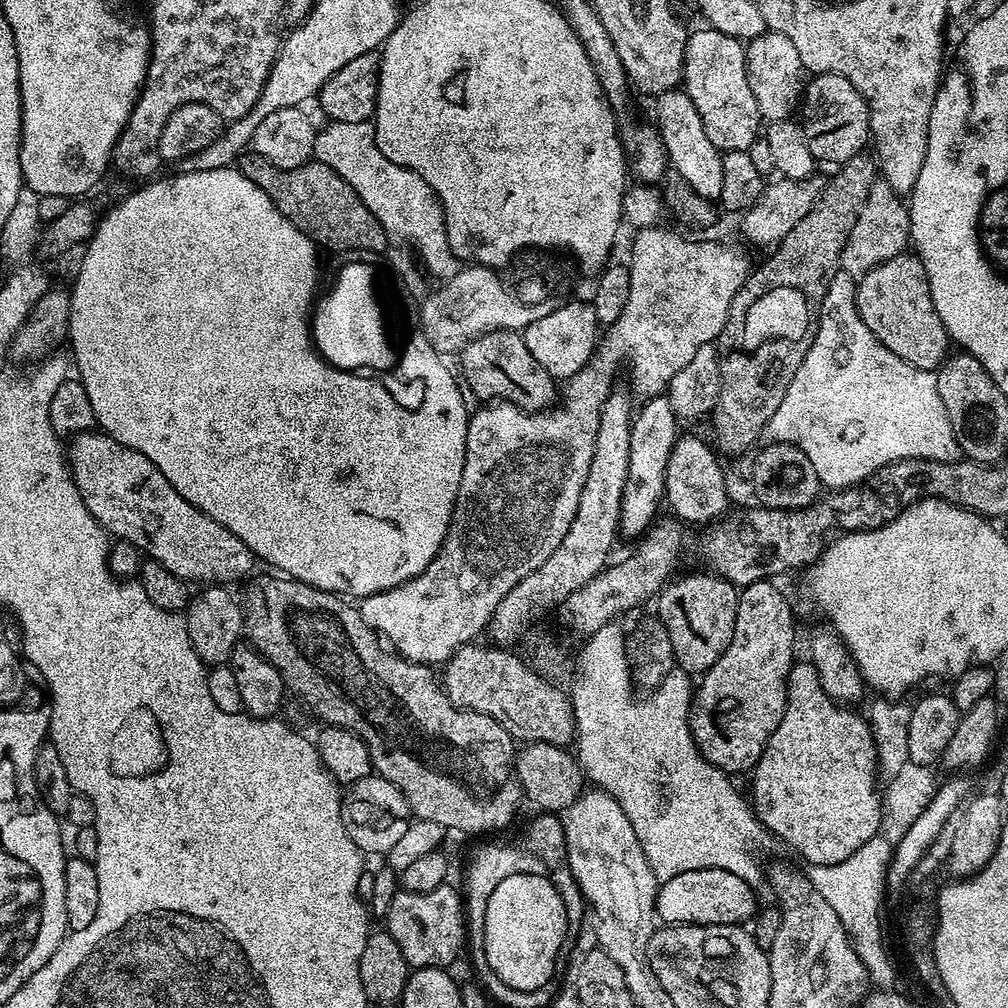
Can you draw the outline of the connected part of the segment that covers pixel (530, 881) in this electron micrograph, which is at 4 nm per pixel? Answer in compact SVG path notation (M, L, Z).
M512 874L494 886L484 911L484 957L499 983L527 992L549 987L560 947L568 939L568 915L562 896L546 877Z

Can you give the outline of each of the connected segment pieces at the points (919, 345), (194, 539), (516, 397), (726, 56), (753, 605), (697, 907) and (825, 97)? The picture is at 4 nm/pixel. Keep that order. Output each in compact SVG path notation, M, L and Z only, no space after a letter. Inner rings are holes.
M915 254L895 256L874 266L865 276L859 277L856 286L856 305L862 322L870 326L870 334L874 334L874 338L878 338L878 342L882 342L886 350L898 354L902 362L910 362L910 366L927 372L936 372L948 359L950 337L946 326L942 326L942 318L938 318L934 310L934 298L930 298L930 282L919 256Z
M93 430L71 437L66 456L78 486L78 494L82 494L82 502L86 502L86 510L94 514L109 537L132 543L147 559L157 560L166 566L166 570L170 570L170 574L178 574L178 578L189 582L204 580L200 582L215 582L224 586L229 583L227 580L240 580L243 576L253 575L254 557L242 538L230 534L226 526L190 506L190 502L186 502L186 498L182 498L182 494L178 494L178 490L166 482L166 474L162 474L162 470L158 470L158 466L154 466L146 454L130 450L130 446L122 446L122 442L110 438L107 432Z
M502 329L476 337L459 351L458 359L464 371L463 383L466 388L468 383L469 390L480 402L503 402L526 412L539 412L557 399L557 381L538 366L534 354L526 350L526 342L519 331Z
M700 26L688 37L684 55L682 89L702 118L710 142L721 153L747 152L762 132L758 101L747 82L745 45L730 34Z
M771 579L759 580L753 584L743 585L739 589L738 610L734 618L734 638L730 638L730 646L726 646L722 658L718 658L718 662L714 662L714 666L710 666L707 672L699 677L694 688L692 707L688 710L688 729L692 732L697 750L706 758L706 762L718 766L723 772L729 774L735 774L735 772L751 773L758 762L758 758L762 758L762 750L766 750L766 742L770 742L770 734L774 734L774 730L778 730L778 722L782 722L782 714L786 710L786 682L794 663L792 647L796 644L796 620L792 617L792 608L788 605L787 598L772 584L775 583Z
M686 870L663 881L656 890L656 915L665 925L738 924L751 921L758 911L753 885L730 870Z
M821 72L807 81L803 90L798 123L804 130L806 146L817 161L829 160L832 166L845 164L859 152L865 151L870 140L868 131L868 103L850 86L846 78L833 72ZM864 143L866 145L864 145Z

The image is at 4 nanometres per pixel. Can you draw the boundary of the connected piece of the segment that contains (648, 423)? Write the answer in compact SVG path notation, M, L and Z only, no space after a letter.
M667 395L653 396L641 404L644 405L641 408L639 405L632 418L630 464L626 470L626 488L622 490L619 529L623 535L637 537L653 523L656 503L664 500L664 471L670 462L670 450L674 450L678 435L678 421Z

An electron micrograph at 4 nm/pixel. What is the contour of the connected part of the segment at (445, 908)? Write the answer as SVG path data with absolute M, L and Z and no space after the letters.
M446 882L438 890L426 890L424 894L414 894L398 890L386 917L386 931L398 942L402 958L406 958L409 969L447 969L466 948L466 913L459 891Z

